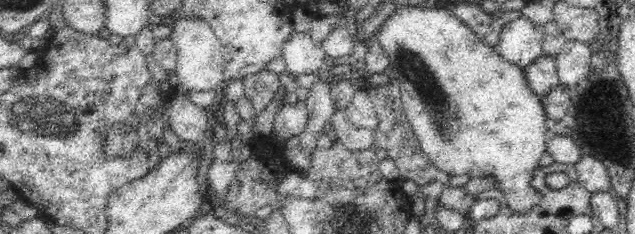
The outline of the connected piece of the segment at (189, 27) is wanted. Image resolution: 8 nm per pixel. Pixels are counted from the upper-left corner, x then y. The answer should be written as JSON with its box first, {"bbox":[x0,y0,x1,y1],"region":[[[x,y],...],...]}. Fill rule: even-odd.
{"bbox":[164,17,227,91],"region":[[[183,17],[183,19],[170,19],[164,23],[169,24],[173,29],[169,39],[175,44],[177,50],[174,73],[179,77],[182,85],[191,90],[216,91],[220,85],[227,83],[223,73],[221,42],[206,21],[196,17]]]}

